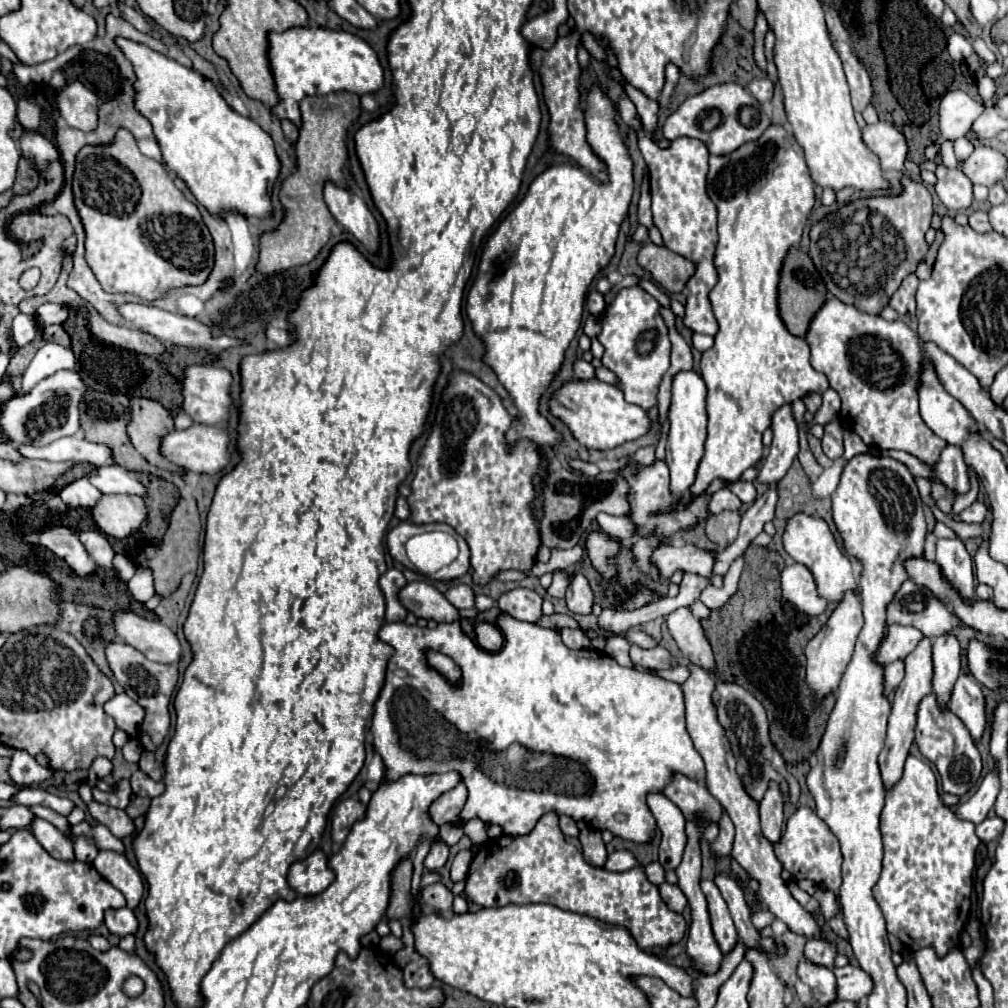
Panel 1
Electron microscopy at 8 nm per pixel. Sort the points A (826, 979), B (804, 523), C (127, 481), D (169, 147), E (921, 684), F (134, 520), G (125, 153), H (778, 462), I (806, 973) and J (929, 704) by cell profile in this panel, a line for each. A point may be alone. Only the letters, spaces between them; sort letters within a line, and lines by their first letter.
A I
B
C
D
E
F
G
H
J

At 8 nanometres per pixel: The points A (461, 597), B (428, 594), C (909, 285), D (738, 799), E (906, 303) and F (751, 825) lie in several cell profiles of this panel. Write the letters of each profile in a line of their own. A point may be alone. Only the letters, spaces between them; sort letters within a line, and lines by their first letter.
A
B
C E
D F

